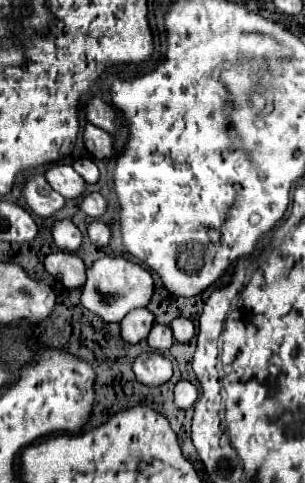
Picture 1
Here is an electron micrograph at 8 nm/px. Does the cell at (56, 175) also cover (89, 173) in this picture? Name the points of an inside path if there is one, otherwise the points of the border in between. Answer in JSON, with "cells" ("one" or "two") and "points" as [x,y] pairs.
{"cells":"two","points":[[70,163],[72,167],[77,171],[77,174],[79,174],[79,176],[81,176],[81,178],[85,180],[86,185]]}

